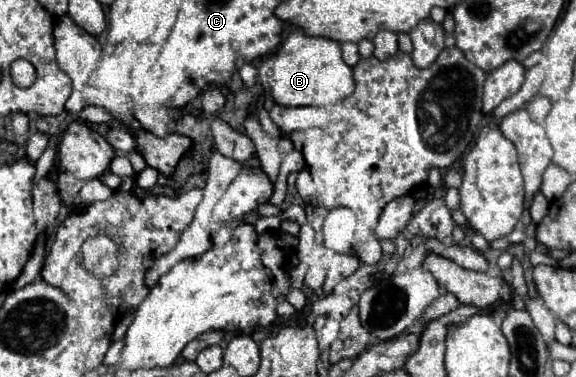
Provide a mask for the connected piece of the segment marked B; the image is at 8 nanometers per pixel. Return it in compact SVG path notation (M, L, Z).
M301 30L291 32L283 44L267 56L259 66L259 84L265 92L269 92L279 106L331 106L341 98L347 98L353 92L353 72L339 56L339 42L329 38L313 38L305 36Z

